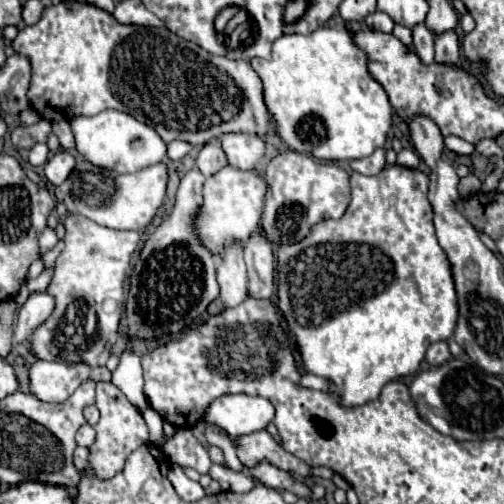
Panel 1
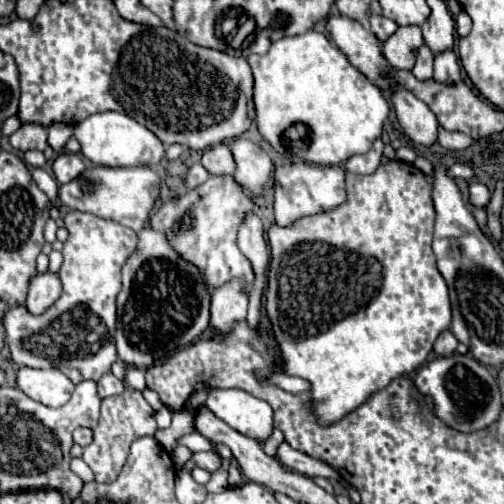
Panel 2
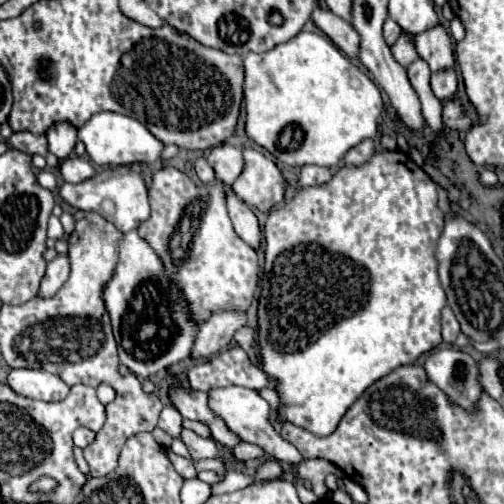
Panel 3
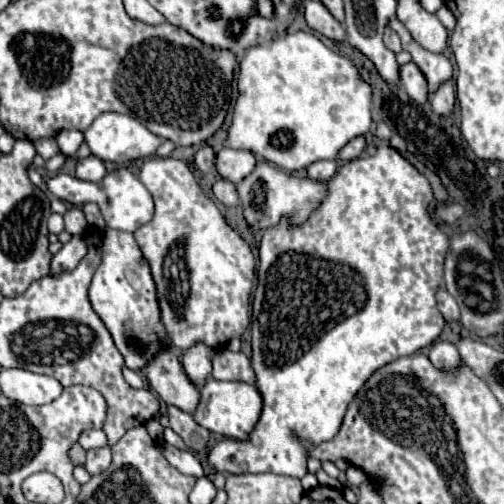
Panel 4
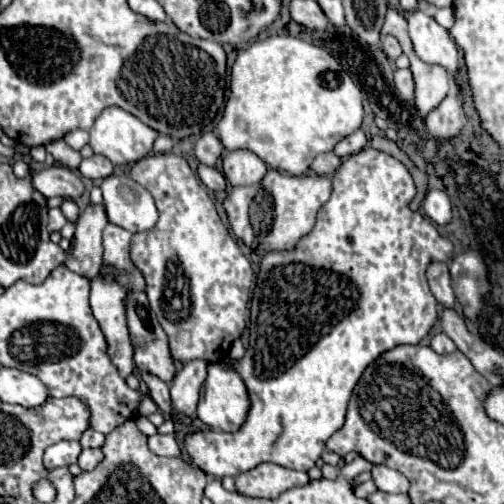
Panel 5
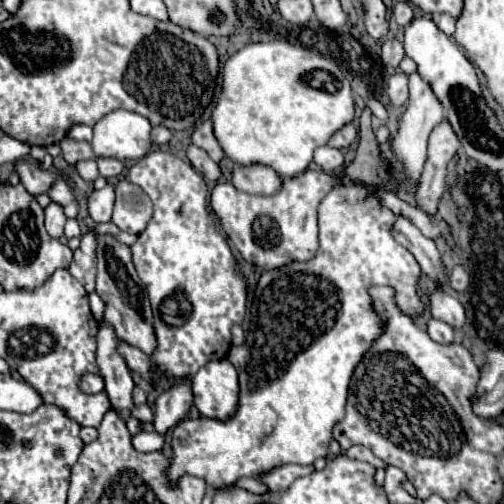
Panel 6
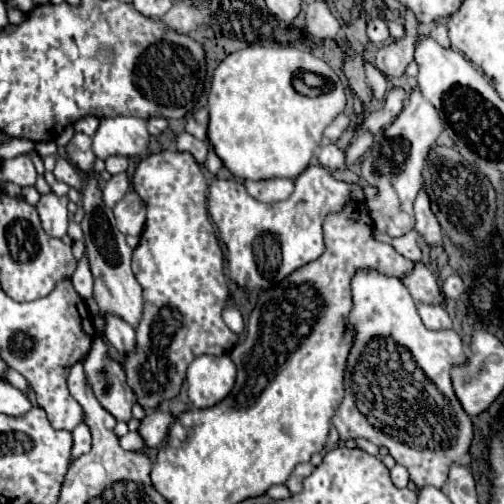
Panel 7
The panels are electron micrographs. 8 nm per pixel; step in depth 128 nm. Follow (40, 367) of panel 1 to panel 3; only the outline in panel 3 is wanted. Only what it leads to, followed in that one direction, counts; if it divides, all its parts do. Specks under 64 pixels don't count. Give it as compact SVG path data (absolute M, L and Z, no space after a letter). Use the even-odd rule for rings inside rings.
M12 370L8 386L20 396L44 402L60 402L68 396L68 384L60 376L44 370ZM102 383L97 387L97 397L106 406L114 400L115 391L108 384Z

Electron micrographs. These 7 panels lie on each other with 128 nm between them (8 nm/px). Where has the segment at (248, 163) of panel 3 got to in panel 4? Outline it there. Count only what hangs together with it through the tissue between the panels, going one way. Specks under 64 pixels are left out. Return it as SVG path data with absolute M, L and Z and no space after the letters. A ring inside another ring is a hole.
M258 160L256 168L236 184L236 190L244 210L244 218L256 232L264 232L268 226L278 224L282 216L288 216L294 224L304 222L326 196L326 184L288 174L276 166L270 166L266 160Z

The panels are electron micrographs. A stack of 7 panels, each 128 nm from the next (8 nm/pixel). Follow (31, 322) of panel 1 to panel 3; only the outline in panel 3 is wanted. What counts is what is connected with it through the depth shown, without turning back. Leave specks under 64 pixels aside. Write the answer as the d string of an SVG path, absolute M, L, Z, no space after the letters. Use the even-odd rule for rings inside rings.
M68 254L64 256L56 256L52 262L48 262L46 266L46 274L40 282L40 290L38 290L38 296L40 298L48 298L48 296L54 296L60 286L68 280L68 274L70 274L70 262L68 262Z

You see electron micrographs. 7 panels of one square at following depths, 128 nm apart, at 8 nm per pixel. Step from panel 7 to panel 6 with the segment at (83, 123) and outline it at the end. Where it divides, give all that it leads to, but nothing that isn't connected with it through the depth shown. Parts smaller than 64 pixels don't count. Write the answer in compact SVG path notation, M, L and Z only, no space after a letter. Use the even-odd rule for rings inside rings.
M78 124L78 126L72 126L70 128L68 136L72 140L86 140L86 142L90 142L92 140L92 128L90 126L84 126L84 124Z

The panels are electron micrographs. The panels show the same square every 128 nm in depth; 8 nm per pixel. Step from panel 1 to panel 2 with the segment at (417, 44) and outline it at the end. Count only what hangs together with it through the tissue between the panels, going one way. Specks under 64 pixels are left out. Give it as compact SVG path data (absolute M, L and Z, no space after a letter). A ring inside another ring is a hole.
M422 46L422 48L418 50L416 66L412 68L412 74L414 74L418 80L428 80L428 78L432 78L432 58L434 58L434 54L430 52L428 46Z

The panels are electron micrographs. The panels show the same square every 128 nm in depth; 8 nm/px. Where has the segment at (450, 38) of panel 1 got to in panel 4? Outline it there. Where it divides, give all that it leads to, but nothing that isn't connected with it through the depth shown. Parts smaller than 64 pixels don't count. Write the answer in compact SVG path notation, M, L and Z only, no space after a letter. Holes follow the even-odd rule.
M452 80L440 84L440 88L430 98L432 110L438 116L448 116L452 112L452 108L454 108L454 102L456 102L456 92L454 92L454 82Z

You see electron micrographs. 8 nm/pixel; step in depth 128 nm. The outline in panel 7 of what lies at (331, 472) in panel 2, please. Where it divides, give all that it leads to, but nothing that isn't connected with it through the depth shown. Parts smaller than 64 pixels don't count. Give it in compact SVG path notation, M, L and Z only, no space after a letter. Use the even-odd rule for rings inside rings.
M198 356L188 366L188 396L196 408L212 408L234 388L236 366L224 356Z

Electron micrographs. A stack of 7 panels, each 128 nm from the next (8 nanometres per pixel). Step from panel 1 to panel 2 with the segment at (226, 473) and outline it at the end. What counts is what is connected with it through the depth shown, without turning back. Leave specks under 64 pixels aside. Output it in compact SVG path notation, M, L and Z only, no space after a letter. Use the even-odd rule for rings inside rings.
M196 452L196 454L194 454L194 460L196 460L196 464L198 464L200 468L208 470L210 474L220 468L220 456L218 456L216 452Z

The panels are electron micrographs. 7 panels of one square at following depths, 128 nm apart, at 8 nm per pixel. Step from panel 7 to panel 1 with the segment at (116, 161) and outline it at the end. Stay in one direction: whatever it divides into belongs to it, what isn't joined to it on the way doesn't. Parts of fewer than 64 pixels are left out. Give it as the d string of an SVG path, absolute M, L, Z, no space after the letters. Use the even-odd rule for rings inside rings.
M56 152L44 166L44 178L52 186L58 186L68 178L72 170L74 170L74 158L68 152Z

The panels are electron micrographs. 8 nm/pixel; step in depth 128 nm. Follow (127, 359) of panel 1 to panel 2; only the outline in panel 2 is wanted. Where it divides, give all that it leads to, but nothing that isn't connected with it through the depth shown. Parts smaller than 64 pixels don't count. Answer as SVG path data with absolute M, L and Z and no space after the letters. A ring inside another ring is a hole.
M126 366L126 374L124 374L124 386L128 390L138 390L138 392L144 392L146 390L146 382L144 382L144 370L142 368L132 368L132 366Z

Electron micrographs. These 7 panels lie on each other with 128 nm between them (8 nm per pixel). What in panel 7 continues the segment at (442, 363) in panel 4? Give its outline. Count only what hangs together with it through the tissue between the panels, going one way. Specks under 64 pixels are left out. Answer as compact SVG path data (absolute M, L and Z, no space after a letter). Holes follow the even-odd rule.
M418 304L418 314L424 322L426 328L430 330L448 330L452 328L452 320L446 314L442 306L428 306L428 304Z

